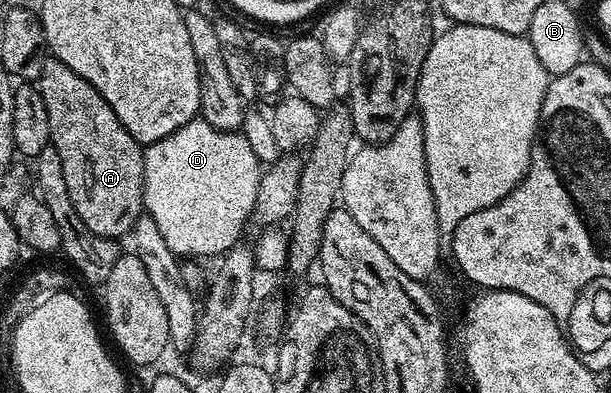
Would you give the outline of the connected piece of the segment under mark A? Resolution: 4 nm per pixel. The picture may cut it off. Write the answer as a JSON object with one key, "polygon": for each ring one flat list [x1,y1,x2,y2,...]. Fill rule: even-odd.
{"polygon":[[49,58,42,69,38,80,38,88,43,104,49,114,51,147,58,149,58,157,62,157,62,174,66,177,66,187,72,187,70,201,77,207,126,207,131,213,144,211,144,147,130,133,126,133,126,125,118,121,114,109,86,81,86,77,78,77,70,65,62,65,62,61]]}

